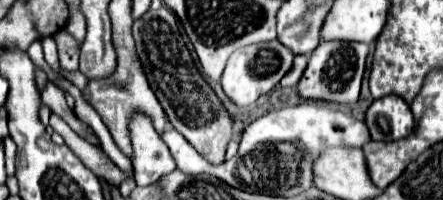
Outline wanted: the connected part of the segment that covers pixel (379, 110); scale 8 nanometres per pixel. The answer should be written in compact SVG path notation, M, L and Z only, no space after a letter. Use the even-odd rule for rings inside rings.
M386 95L368 107L366 125L374 141L392 141L412 133L414 117L402 97Z

